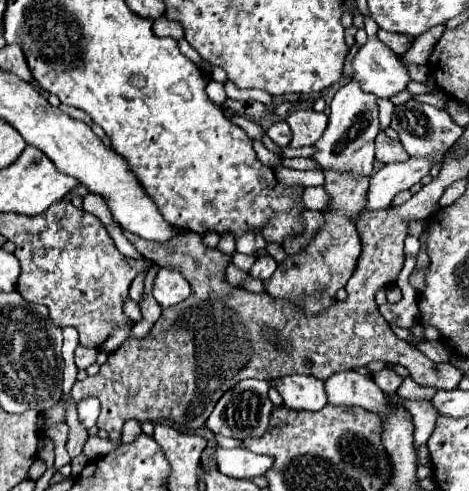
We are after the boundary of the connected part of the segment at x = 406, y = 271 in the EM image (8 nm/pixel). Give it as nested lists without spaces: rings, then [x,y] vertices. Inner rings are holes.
[[[406,258],[404,268],[400,270],[400,290],[404,298],[396,304],[382,304],[380,314],[386,318],[386,322],[396,324],[400,328],[410,328],[412,324],[418,322],[418,294],[410,284],[410,274],[416,266],[416,258]]]

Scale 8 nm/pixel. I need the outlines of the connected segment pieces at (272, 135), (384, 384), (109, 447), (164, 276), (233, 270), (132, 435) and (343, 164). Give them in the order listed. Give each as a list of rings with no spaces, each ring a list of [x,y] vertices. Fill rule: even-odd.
[[[276,122],[274,126],[270,126],[270,128],[266,130],[266,136],[268,136],[274,144],[278,144],[278,146],[282,146],[282,148],[288,146],[290,140],[292,140],[292,134],[290,134],[286,122]]]
[[[384,368],[384,370],[380,370],[380,372],[376,372],[374,376],[374,382],[380,386],[380,390],[382,392],[386,392],[386,394],[396,394],[396,390],[398,390],[398,386],[400,386],[400,382],[402,382],[402,378],[392,370],[392,368]]]
[[[90,436],[88,442],[84,444],[84,454],[88,456],[88,460],[96,460],[96,458],[102,458],[104,454],[112,452],[119,445],[120,443],[114,443],[112,440],[102,440],[98,436]]]
[[[160,268],[158,276],[154,280],[152,294],[154,294],[154,298],[158,300],[158,304],[162,308],[168,308],[168,306],[174,306],[174,304],[178,304],[178,302],[188,298],[190,284],[180,272]]]
[[[230,263],[225,271],[226,280],[232,286],[242,286],[242,282],[248,278],[248,272],[244,272],[240,268],[236,268],[234,264]]]
[[[131,419],[124,424],[123,436],[120,443],[130,443],[141,433],[141,424],[136,419]]]
[[[352,78],[342,86],[332,104],[330,118],[324,136],[314,144],[316,154],[312,156],[322,170],[334,168],[340,172],[352,172],[356,176],[370,176],[374,170],[374,138],[380,132],[378,128],[378,104],[376,96],[360,90],[360,84]]]

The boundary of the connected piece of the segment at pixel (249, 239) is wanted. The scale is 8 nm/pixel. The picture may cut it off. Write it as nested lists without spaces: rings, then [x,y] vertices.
[[[258,230],[246,232],[246,234],[244,234],[242,238],[238,238],[238,242],[236,242],[236,250],[238,250],[238,252],[252,254],[252,256],[256,256],[258,250],[262,250],[262,248],[266,248],[266,240],[260,236]]]

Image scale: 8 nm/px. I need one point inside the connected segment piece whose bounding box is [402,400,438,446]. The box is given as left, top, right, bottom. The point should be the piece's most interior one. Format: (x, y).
(424, 417)

